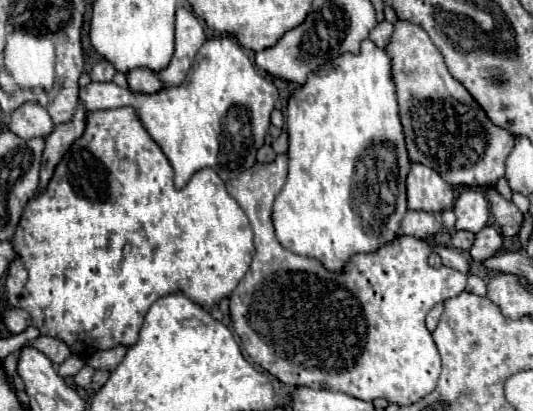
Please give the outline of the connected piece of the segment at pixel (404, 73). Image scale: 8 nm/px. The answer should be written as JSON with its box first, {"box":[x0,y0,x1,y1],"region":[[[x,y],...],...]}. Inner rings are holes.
{"box":[386,19,514,187],"region":[[[398,19],[386,51],[392,57],[410,161],[436,169],[450,185],[492,187],[504,177],[506,157],[514,147],[514,135],[494,125],[466,87],[450,75],[442,53],[434,47],[428,33],[412,21]]]}

